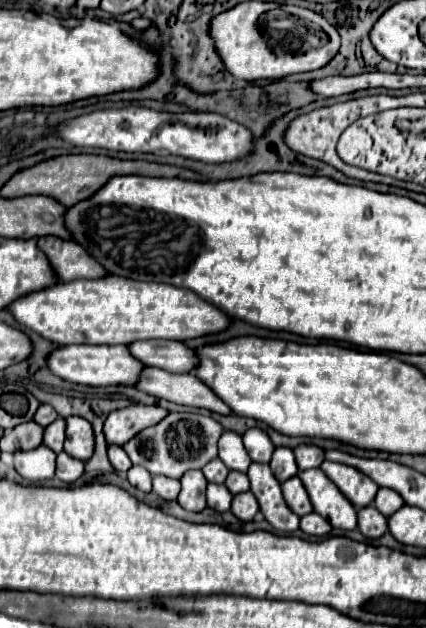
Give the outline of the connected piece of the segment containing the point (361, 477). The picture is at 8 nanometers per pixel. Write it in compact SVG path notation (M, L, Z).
M327 460L323 462L321 470L355 508L365 508L375 500L379 486L375 486L375 482L371 482L365 474L359 474L359 470Z

